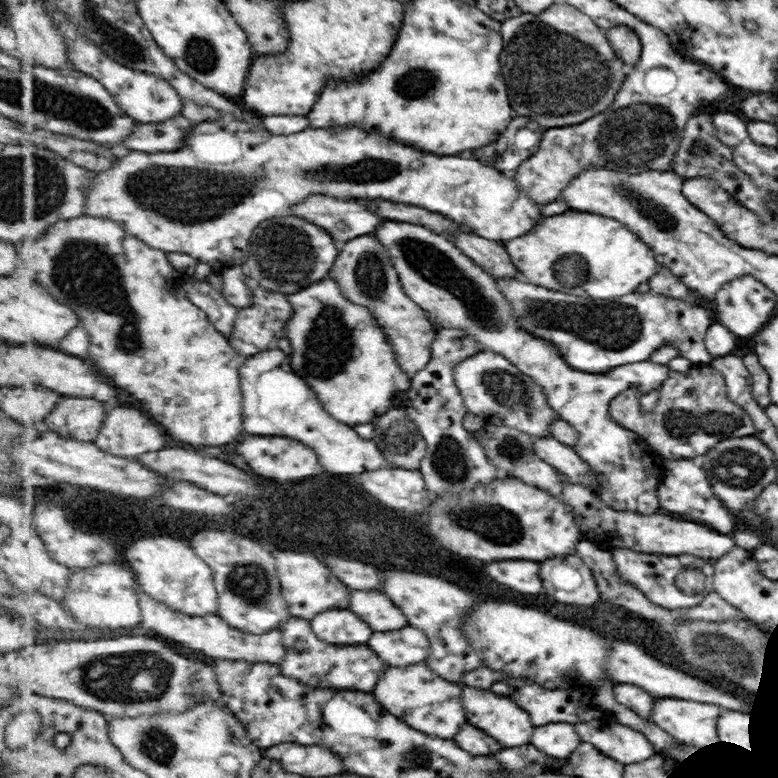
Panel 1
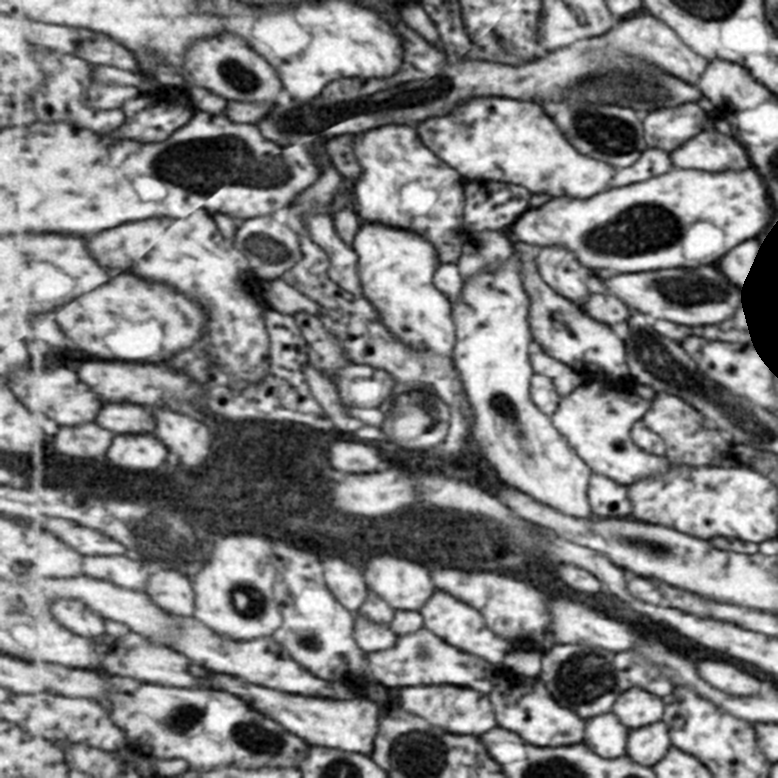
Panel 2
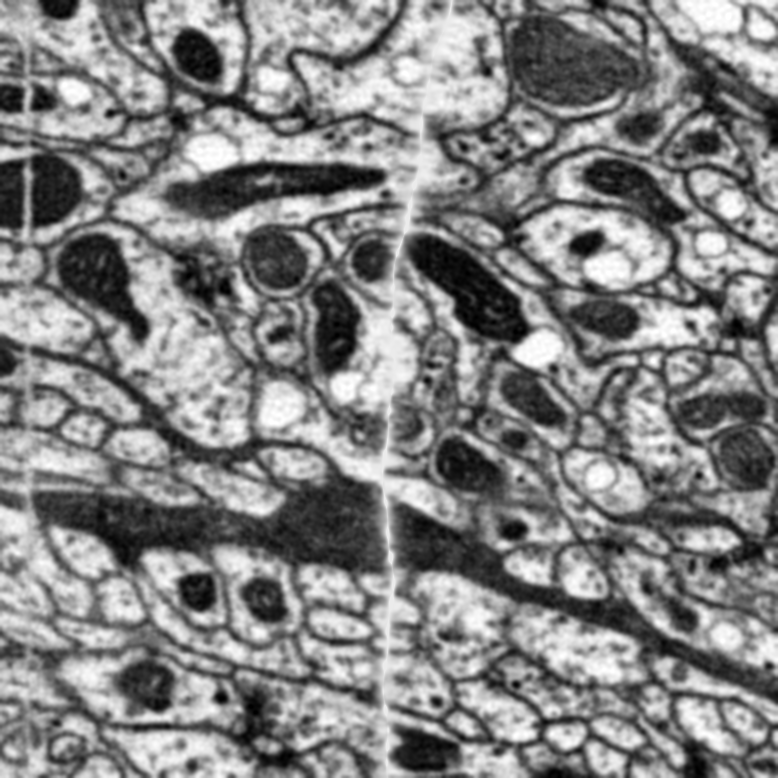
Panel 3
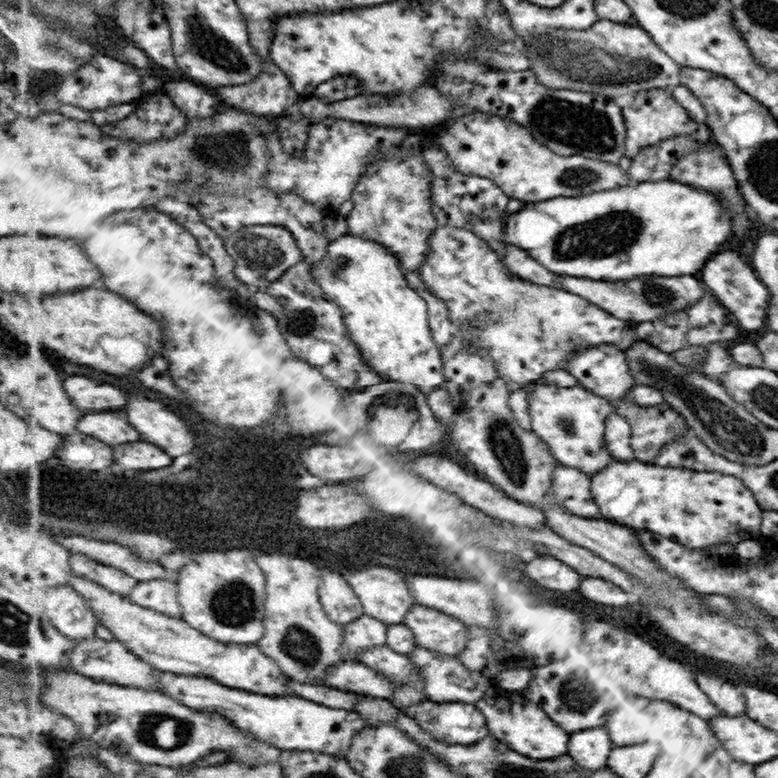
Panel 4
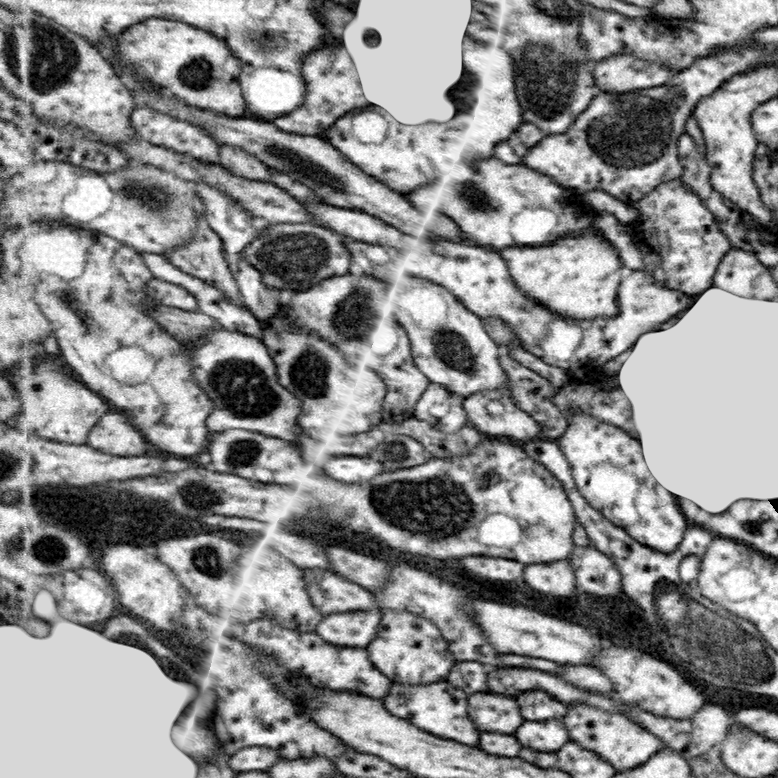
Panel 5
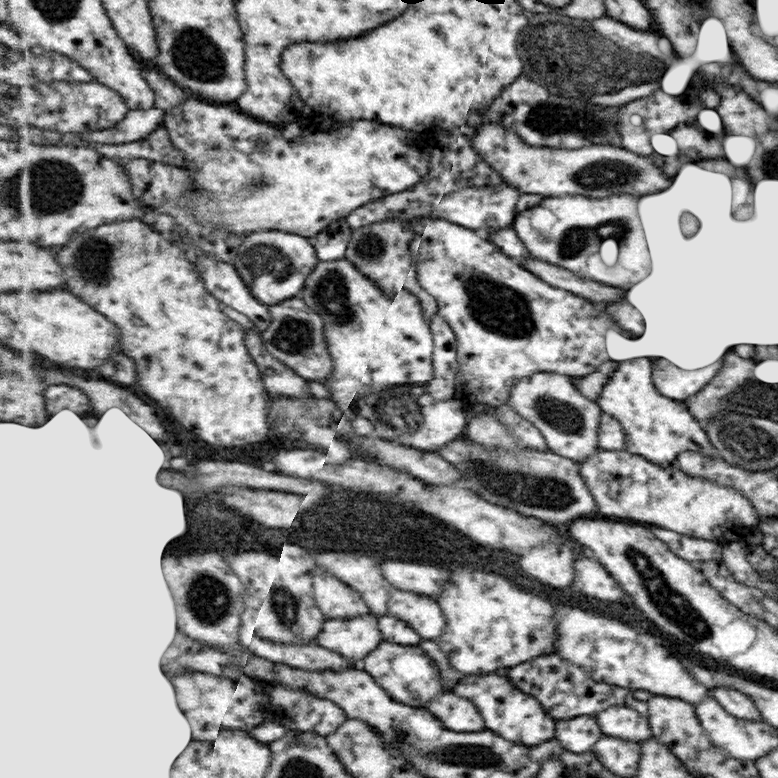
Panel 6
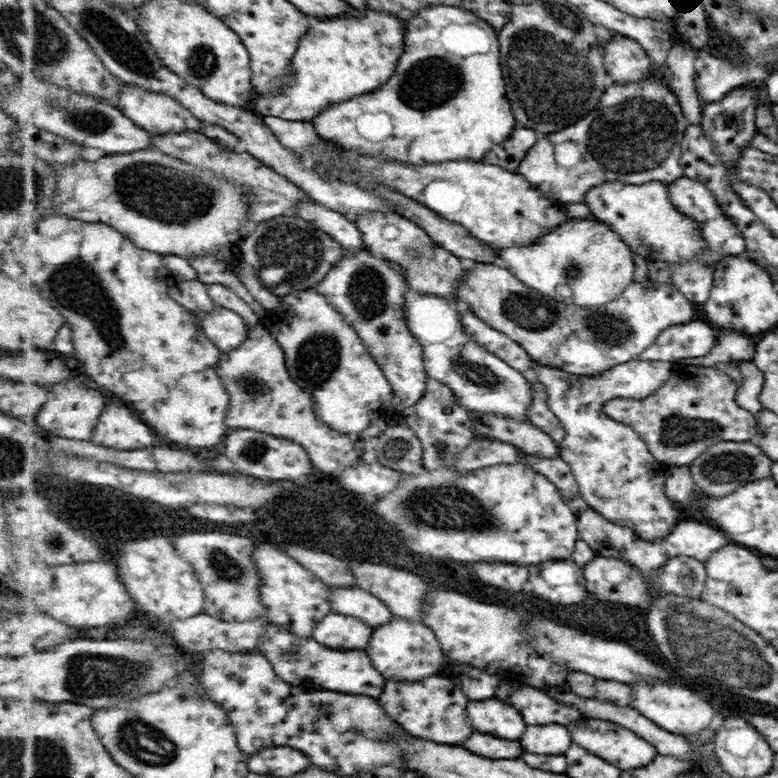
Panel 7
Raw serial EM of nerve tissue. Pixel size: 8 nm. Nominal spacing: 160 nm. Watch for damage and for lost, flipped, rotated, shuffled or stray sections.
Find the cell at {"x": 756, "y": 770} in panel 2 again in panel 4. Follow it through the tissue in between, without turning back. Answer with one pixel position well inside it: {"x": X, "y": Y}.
{"x": 687, "y": 741}

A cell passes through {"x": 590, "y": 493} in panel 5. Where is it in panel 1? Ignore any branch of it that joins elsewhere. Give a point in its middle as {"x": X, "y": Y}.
{"x": 457, "y": 293}

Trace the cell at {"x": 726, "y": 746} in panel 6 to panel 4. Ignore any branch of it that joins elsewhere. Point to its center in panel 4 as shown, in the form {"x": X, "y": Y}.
{"x": 747, "y": 742}

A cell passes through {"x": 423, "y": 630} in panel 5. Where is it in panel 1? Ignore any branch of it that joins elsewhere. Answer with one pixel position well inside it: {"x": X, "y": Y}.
{"x": 409, "y": 647}

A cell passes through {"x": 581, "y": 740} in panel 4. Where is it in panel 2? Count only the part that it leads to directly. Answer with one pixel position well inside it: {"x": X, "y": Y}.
{"x": 608, "y": 737}

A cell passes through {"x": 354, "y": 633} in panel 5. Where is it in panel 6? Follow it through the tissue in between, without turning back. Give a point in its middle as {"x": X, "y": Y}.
{"x": 339, "y": 601}

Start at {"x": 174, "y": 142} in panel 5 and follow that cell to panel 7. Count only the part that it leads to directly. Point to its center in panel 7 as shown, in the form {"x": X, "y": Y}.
{"x": 158, "y": 113}

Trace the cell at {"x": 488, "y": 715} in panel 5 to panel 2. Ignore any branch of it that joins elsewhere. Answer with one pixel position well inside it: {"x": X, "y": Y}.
{"x": 530, "y": 708}

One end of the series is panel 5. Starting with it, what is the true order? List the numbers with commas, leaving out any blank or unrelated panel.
5, 7, 1, 3, 6, 4, 2

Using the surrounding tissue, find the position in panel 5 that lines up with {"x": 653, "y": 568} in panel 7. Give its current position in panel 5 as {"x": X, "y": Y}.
{"x": 656, "y": 562}

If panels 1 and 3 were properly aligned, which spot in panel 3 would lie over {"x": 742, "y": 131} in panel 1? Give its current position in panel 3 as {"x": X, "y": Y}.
{"x": 743, "y": 125}

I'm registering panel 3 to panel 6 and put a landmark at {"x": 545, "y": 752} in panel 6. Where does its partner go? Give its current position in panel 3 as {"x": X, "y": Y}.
{"x": 543, "y": 755}

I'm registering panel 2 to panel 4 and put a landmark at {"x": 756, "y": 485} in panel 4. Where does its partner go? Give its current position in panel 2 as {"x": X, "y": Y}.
{"x": 771, "y": 483}

